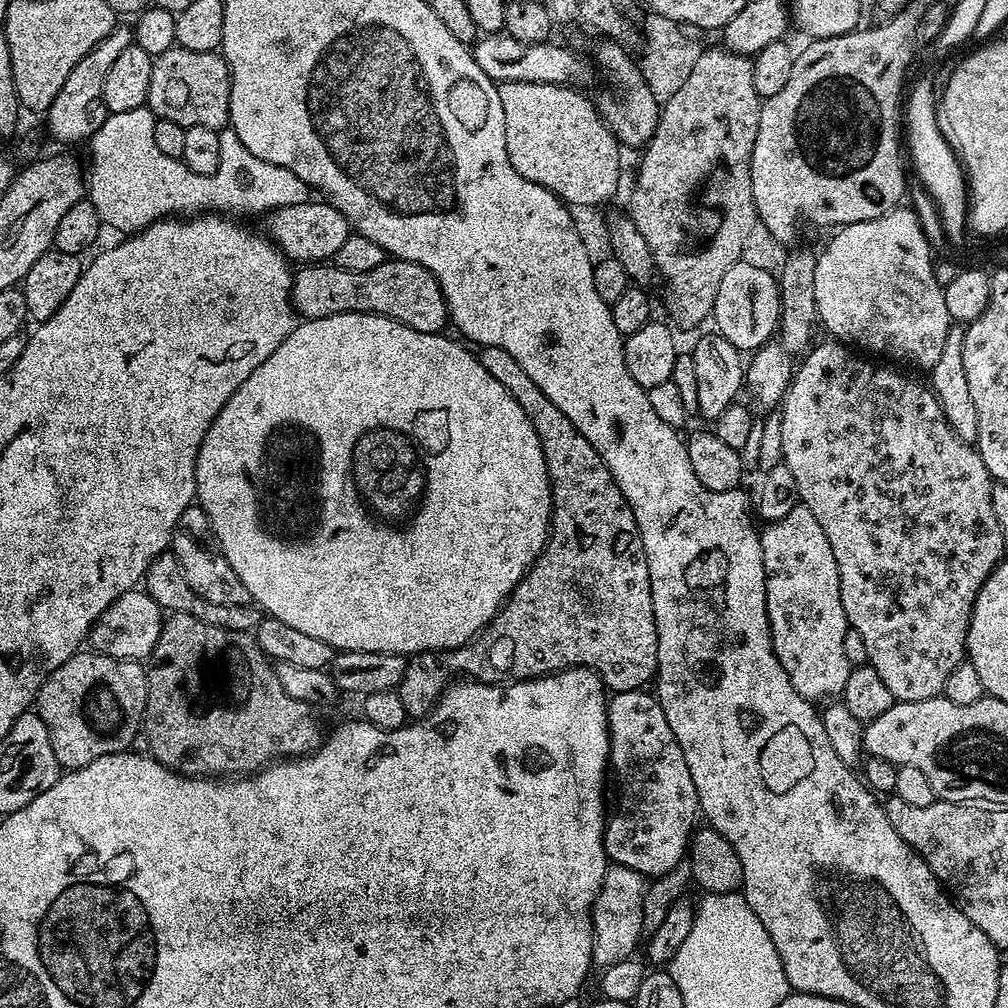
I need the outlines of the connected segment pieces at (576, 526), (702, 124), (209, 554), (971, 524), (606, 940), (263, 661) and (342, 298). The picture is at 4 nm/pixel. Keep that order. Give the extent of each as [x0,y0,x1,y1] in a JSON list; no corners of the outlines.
[[398,346,658,718],[627,46,762,328],[170,503,250,606],[778,338,1006,702],[592,863,649,970],[142,612,322,778],[292,258,449,334]]

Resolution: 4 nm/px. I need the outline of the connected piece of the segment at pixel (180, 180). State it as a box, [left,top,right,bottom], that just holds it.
[86,106,310,234]

